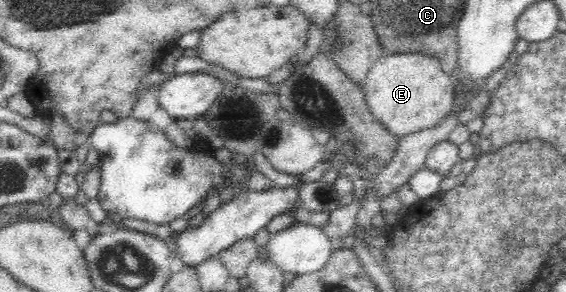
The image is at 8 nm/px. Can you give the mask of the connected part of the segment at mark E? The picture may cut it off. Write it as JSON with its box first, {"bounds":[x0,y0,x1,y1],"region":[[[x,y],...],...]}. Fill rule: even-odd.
{"bounds":[364,52,456,139],"region":[[[419,52],[381,56],[369,68],[364,85],[370,113],[398,139],[437,126],[452,111],[456,93],[440,59]]]}

